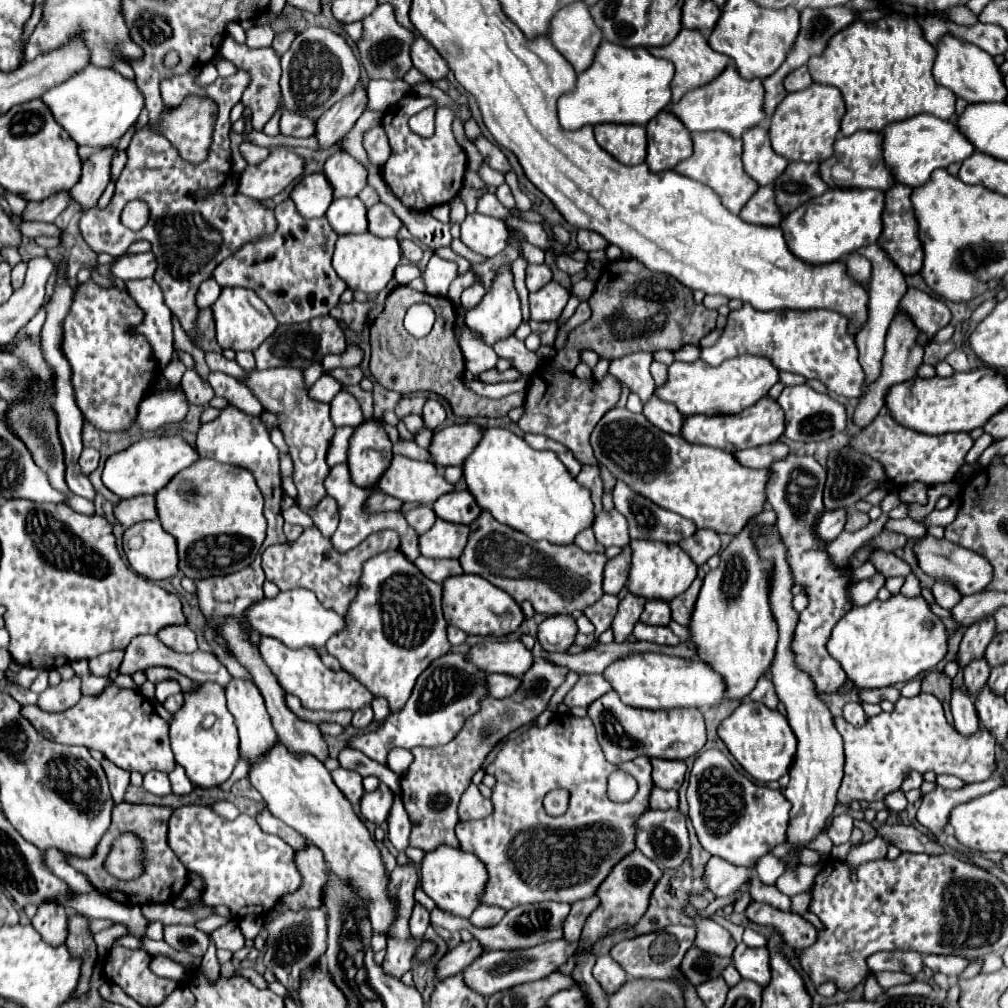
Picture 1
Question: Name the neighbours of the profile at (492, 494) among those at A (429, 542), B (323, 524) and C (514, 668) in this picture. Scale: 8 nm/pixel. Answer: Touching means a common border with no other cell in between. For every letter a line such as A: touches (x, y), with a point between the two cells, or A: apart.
A: apart
B: apart
C: apart

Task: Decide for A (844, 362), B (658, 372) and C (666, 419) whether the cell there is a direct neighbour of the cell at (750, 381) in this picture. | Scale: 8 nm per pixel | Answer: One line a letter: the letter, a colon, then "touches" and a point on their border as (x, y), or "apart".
A: touches (739, 355)
B: touches (666, 379)
C: touches (671, 402)

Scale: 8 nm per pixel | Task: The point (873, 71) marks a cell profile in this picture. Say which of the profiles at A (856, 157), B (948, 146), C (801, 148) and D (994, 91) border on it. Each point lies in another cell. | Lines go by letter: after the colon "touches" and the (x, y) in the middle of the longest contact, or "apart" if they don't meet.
A: touches (860, 130)
B: touches (917, 115)
C: touches (842, 99)
D: touches (934, 76)

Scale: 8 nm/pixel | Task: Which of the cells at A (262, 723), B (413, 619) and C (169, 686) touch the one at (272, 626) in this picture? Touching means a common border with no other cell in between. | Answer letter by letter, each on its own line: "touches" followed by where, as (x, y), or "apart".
A: apart
B: touches (338, 632)
C: apart

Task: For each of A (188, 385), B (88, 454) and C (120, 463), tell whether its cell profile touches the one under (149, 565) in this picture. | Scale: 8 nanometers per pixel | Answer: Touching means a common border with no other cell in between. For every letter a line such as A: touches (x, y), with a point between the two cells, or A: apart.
A: apart
B: apart
C: apart

